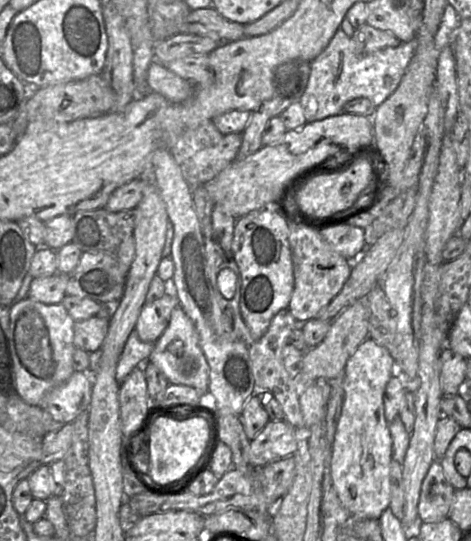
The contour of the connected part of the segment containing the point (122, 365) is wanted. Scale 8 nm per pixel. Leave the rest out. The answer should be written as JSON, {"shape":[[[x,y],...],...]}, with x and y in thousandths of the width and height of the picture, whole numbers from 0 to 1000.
{"shape":[[[287,608],[276,616],[246,682],[246,701],[255,708],[272,697],[285,680],[304,677],[314,667],[327,636],[299,630]]]}

